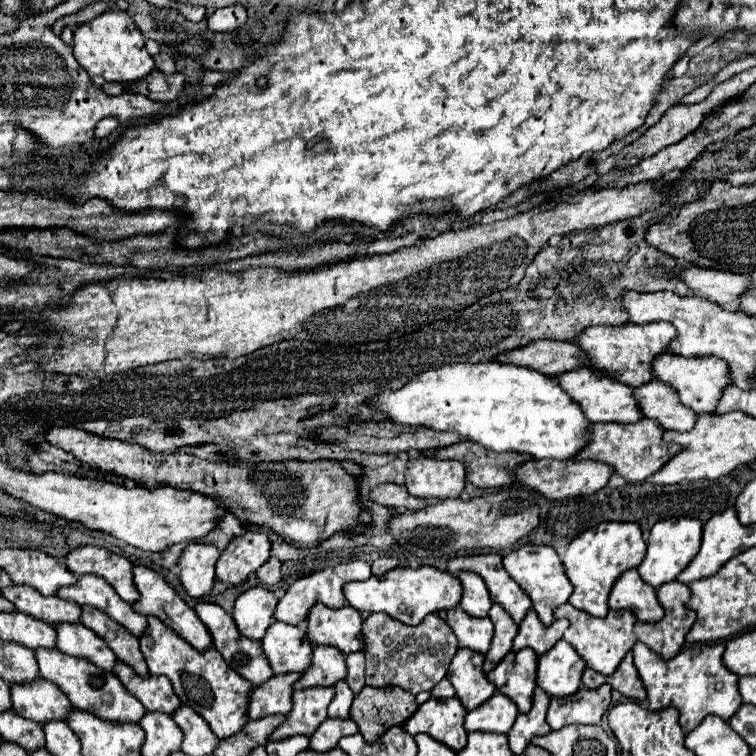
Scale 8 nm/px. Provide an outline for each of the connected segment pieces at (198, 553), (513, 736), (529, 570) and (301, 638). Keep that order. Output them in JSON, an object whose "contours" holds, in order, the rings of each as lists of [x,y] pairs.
{"contours":[[[[188,543],[180,555],[180,583],[190,597],[204,597],[212,591],[214,585],[214,565],[220,557],[220,551],[214,545]]],[[[538,687],[534,691],[534,699],[532,699],[532,709],[530,713],[520,713],[514,727],[508,733],[508,741],[510,741],[510,749],[514,755],[522,755],[524,749],[530,745],[530,739],[536,735],[548,735],[552,729],[546,723],[546,711],[550,705],[550,697]]],[[[524,545],[520,549],[510,551],[504,557],[504,567],[508,571],[508,575],[528,593],[528,597],[532,599],[532,607],[536,609],[540,621],[544,625],[550,625],[554,621],[552,611],[566,603],[568,597],[572,595],[572,583],[566,577],[566,571],[562,567],[560,557],[556,555],[556,551],[552,547],[546,545]]],[[[274,621],[262,639],[262,647],[274,673],[304,673],[312,663],[314,647],[306,637],[304,627]]]]}

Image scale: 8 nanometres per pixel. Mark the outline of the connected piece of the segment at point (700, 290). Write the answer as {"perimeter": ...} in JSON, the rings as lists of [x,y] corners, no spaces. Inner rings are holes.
{"perimeter":[[[688,265],[686,269],[682,269],[680,279],[692,291],[696,291],[698,295],[704,295],[704,299],[714,301],[718,305],[730,305],[738,301],[738,297],[754,285],[754,279],[750,275],[700,269],[696,265]]]}

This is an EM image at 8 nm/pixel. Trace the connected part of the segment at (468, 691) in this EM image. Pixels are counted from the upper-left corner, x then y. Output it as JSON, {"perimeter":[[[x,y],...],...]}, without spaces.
{"perimeter":[[[458,649],[448,669],[448,679],[468,711],[476,709],[496,693],[496,687],[486,679],[486,673],[482,671],[482,661],[482,653],[472,649]]]}

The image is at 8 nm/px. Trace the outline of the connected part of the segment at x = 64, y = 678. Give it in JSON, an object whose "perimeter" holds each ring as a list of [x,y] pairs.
{"perimeter":[[[36,649],[36,659],[40,665],[40,675],[54,683],[62,693],[68,697],[74,709],[88,711],[104,721],[114,721],[114,723],[140,723],[140,717],[144,717],[146,709],[132,697],[128,691],[124,691],[124,685],[120,685],[120,679],[112,673],[104,673],[98,669],[94,663],[78,657],[64,655],[58,649]]]}

